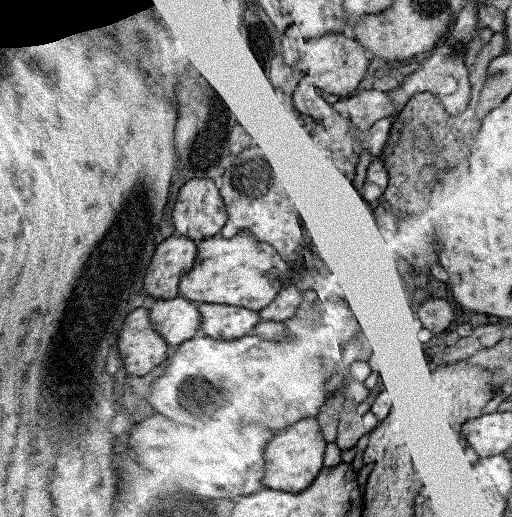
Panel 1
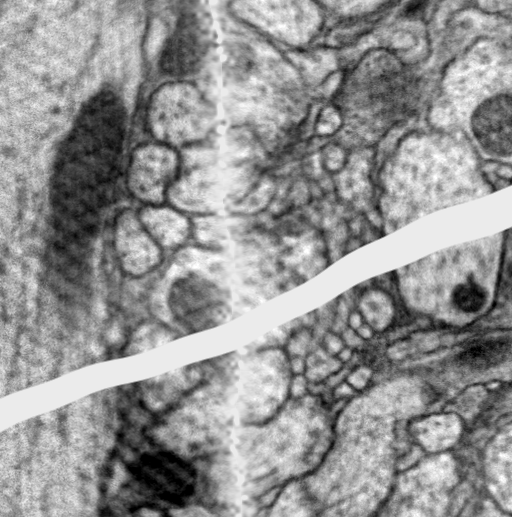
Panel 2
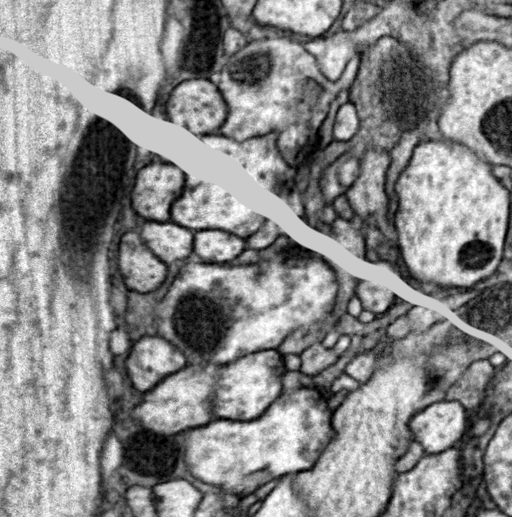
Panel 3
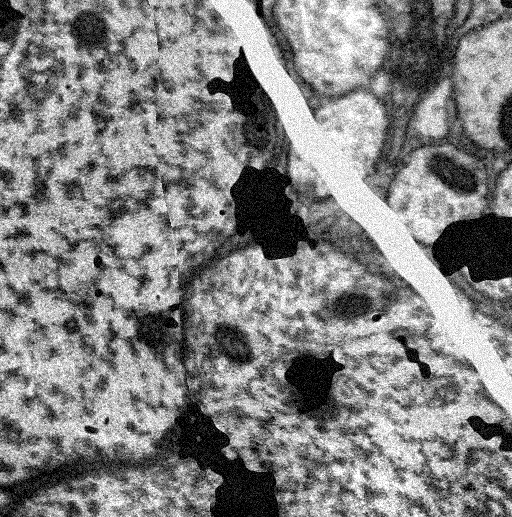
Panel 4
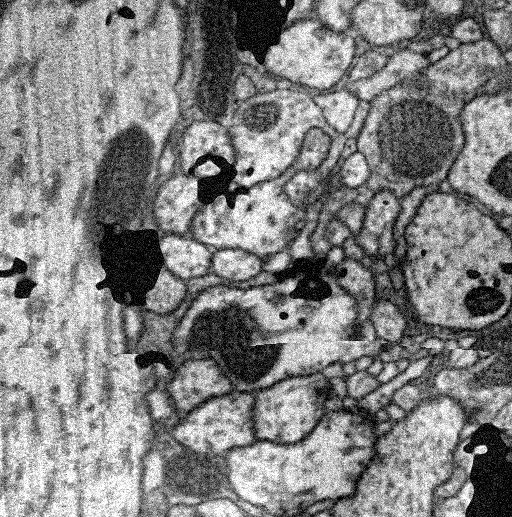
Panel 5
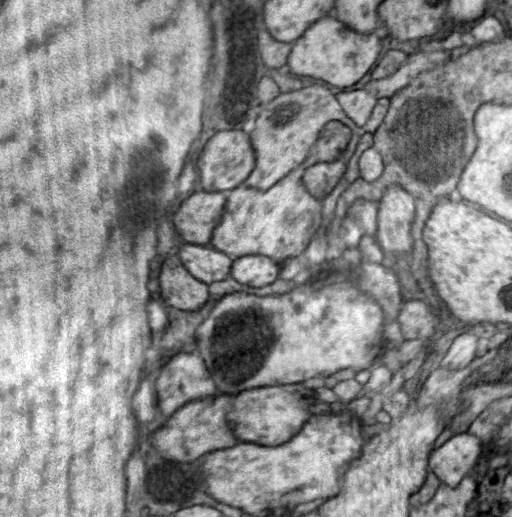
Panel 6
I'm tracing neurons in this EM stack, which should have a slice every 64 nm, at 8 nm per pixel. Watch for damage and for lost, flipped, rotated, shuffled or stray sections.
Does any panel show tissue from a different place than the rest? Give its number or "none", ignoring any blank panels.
4

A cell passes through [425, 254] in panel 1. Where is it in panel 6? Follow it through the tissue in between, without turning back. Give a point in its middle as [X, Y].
[395, 216]

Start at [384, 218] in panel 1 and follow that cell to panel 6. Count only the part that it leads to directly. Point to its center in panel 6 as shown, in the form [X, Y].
[364, 213]

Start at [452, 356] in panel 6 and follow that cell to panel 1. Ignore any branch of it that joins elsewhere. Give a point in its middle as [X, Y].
[489, 335]

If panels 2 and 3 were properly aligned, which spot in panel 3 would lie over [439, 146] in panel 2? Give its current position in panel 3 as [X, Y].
[452, 152]

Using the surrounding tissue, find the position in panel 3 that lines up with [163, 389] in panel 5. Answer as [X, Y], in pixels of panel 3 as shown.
[119, 366]

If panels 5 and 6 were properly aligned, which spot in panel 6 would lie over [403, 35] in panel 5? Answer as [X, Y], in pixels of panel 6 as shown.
[425, 33]

